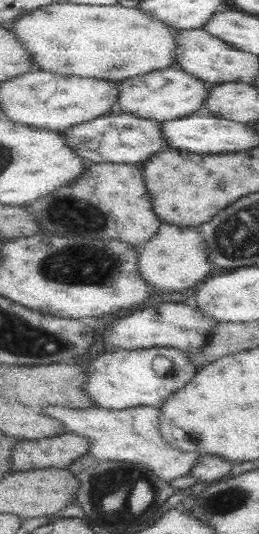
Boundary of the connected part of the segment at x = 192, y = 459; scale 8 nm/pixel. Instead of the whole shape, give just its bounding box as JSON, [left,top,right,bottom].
[45,405,201,481]

